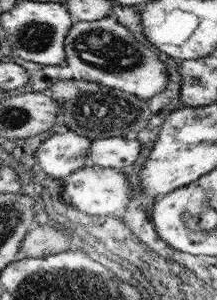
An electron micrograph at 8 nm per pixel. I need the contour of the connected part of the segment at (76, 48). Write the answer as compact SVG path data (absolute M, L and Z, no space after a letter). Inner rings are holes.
M113 16L99 21L74 22L65 36L64 45L66 61L75 79L103 84L144 100L167 88L167 65L159 60L148 42L135 37Z

